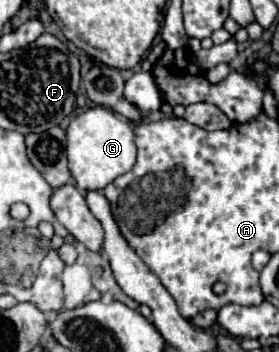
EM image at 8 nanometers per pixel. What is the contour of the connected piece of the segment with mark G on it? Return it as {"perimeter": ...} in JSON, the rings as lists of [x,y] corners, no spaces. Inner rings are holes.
{"perimeter":[[[91,106],[83,114],[75,116],[67,128],[67,156],[69,170],[73,174],[75,186],[81,192],[103,190],[117,176],[129,172],[135,164],[135,142],[133,128],[127,118],[115,114],[109,108]]]}

